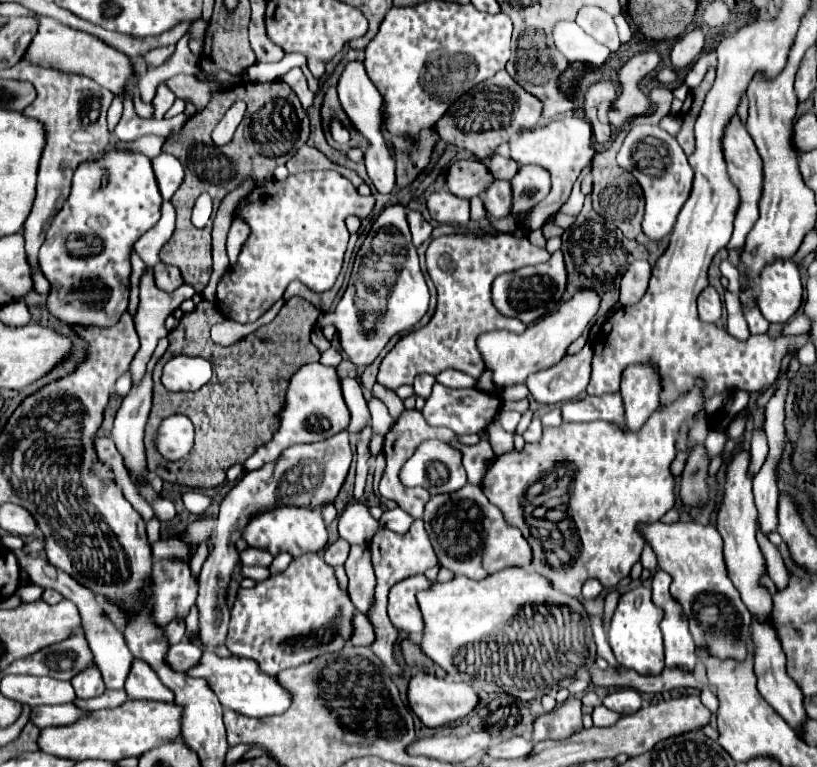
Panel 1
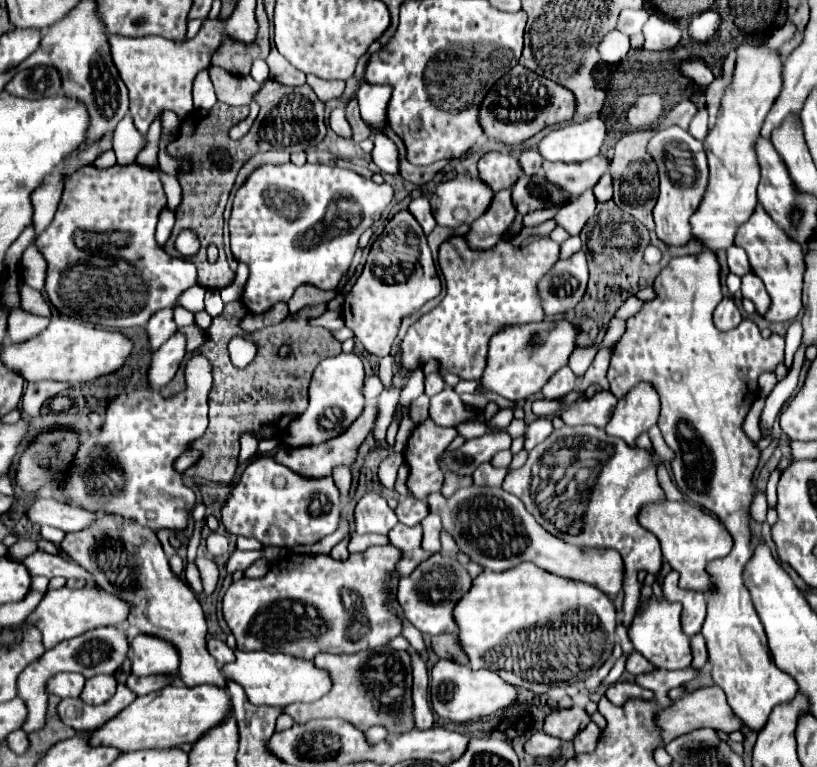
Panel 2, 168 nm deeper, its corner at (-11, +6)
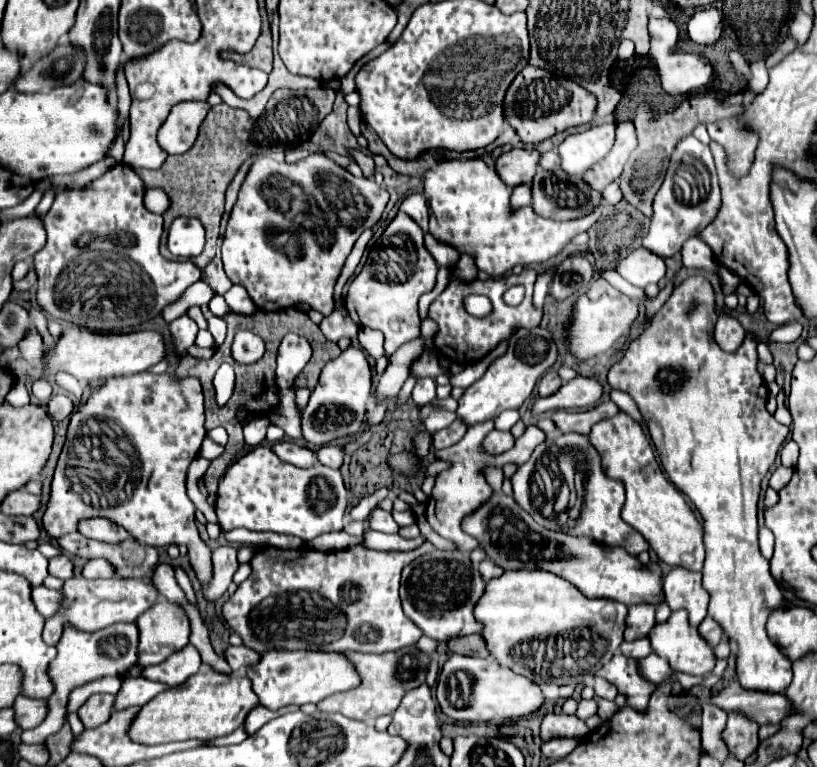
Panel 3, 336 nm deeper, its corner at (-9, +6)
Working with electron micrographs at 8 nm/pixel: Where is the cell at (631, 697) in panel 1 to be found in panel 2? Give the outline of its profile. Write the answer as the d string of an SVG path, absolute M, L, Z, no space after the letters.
M616 682L616 684L612 684L612 686L604 692L604 696L606 696L612 704L620 706L620 704L624 704L624 702L626 702L626 700L630 700L630 698L644 698L644 700L652 700L652 698L654 698L654 692L652 692L652 690L640 688L638 684Z

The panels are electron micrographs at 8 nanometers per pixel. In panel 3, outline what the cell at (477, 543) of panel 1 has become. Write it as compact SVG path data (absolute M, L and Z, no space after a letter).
M494 492L472 514L464 516L462 530L474 536L486 556L502 570L546 570L570 580L570 584L574 584L588 598L612 598L626 606L640 602L650 602L656 606L664 598L662 574L654 562L650 562L648 568L624 548L608 548L586 536L576 538L562 532L552 532L536 524L532 516L528 516L528 512L524 512L516 500L504 492Z

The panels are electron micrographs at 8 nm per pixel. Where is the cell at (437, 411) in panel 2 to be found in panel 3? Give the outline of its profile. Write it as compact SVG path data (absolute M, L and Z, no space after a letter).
M436 408L434 412L430 412L426 418L424 418L424 426L428 432L438 432L446 426L450 426L454 422L456 414L454 412L448 412L448 410L442 410L442 408Z

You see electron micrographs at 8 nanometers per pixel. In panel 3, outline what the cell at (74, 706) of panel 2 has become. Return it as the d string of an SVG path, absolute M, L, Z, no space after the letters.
M122 676L122 688L114 700L114 712L120 712L120 710L132 708L132 706L142 706L164 690L166 688L162 688L162 684L154 684L146 678Z

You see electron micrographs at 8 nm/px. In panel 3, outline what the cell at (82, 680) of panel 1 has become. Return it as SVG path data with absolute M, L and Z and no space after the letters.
M92 694L78 710L78 716L86 728L96 728L104 724L112 714L114 696L112 694Z

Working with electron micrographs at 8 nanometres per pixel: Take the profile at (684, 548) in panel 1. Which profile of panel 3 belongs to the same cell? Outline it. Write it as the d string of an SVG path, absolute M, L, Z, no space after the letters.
M618 412L614 418L598 422L590 432L590 440L598 450L602 450L606 474L622 480L626 486L622 518L644 534L662 562L700 572L706 554L702 522L684 500L684 494L678 492L660 470L642 426L636 424L628 414Z

